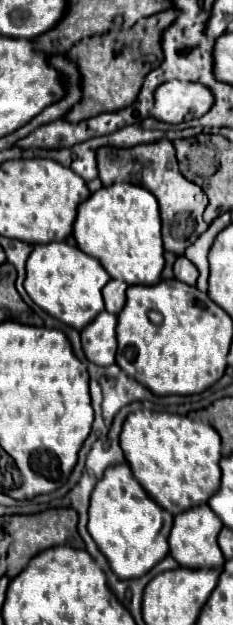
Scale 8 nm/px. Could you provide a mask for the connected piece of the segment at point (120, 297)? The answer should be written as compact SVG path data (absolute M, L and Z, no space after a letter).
M110 280L106 286L104 286L104 304L106 304L106 312L118 316L126 304L126 288L128 284L120 282L120 280Z

